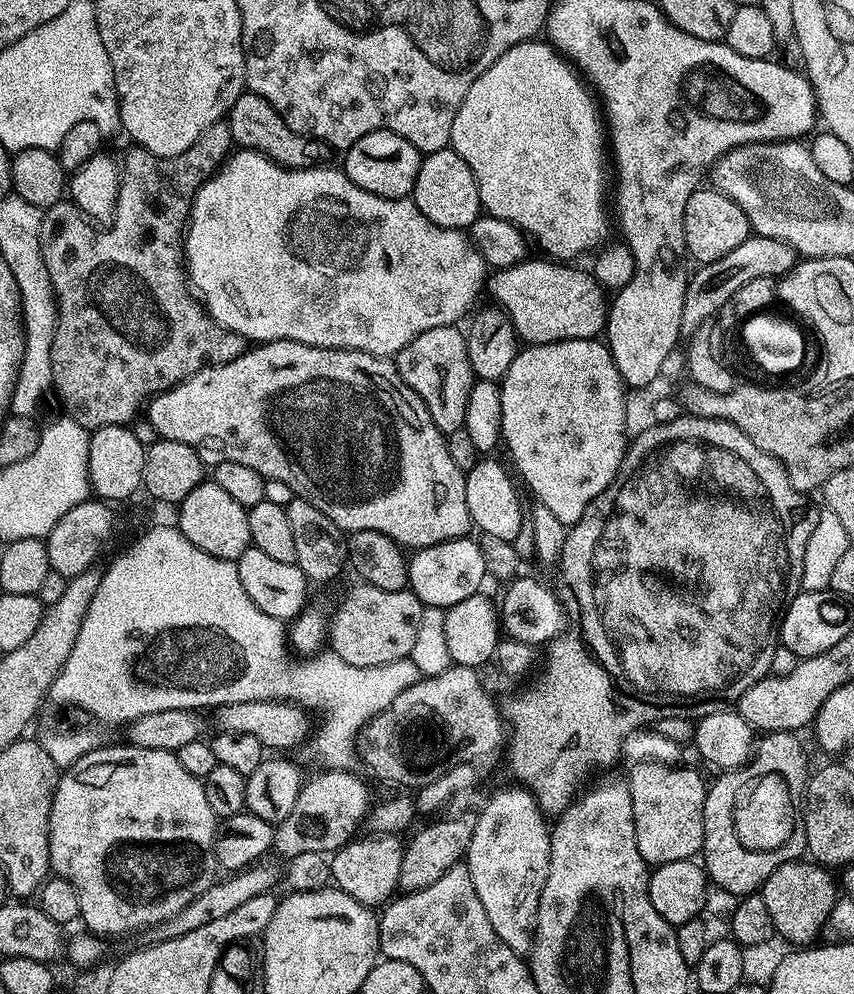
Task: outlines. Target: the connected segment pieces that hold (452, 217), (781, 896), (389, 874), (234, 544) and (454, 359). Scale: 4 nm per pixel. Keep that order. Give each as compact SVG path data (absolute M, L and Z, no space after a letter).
M450 146L437 152L429 152L421 159L411 199L415 200L418 210L422 210L426 218L430 218L430 222L443 228L468 230L482 215L478 182L470 166L466 166L464 159Z
M798 859L778 866L758 893L766 902L766 910L770 910L773 929L779 935L781 932L792 946L811 945L815 941L812 939L821 935L824 922L838 898L838 884L832 881L833 873L815 862L804 863L803 859Z
M379 834L380 836L364 836L353 838L337 852L331 853L331 883L341 888L350 898L360 904L383 906L393 899L400 884L400 871L406 863L404 858L405 845L400 844L401 837L396 834Z
M211 482L194 486L194 490L190 490L190 494L186 494L186 498L178 506L178 512L181 534L194 542L198 550L206 550L206 554L214 558L236 561L252 543L248 509L234 502L234 498L230 498L230 494L222 490L222 486Z
M438 326L418 334L401 352L396 353L394 363L398 374L422 398L434 426L442 433L463 428L466 418L466 398L474 383L470 358L466 354L466 336L456 326Z

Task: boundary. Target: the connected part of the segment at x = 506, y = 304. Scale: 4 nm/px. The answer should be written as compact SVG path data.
M525 258L519 264L493 271L486 284L487 295L497 300L495 303L514 326L517 337L525 345L599 337L608 319L605 289L592 277L591 271L583 272L572 268L576 266L548 258L539 259Z

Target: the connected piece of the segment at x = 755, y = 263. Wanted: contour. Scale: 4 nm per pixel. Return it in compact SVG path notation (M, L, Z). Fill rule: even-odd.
M750 234L742 246L737 246L735 250L730 250L726 258L718 258L718 262L699 265L696 273L687 277L685 288L686 298L682 302L682 326L680 327L681 337L691 337L692 333L699 328L705 327L708 319L715 317L722 306L730 298L730 294L735 294L742 287L742 282L750 282L754 278L763 276L774 276L782 278L791 268L795 268L798 263L797 253L791 248L779 244L774 238L766 238Z

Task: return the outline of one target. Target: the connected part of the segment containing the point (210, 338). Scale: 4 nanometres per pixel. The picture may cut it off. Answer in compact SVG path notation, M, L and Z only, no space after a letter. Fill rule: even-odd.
M221 122L210 126L203 134L190 145L185 152L177 156L155 156L147 152L145 148L133 147L132 153L122 160L122 175L120 177L120 203L116 206L116 215L111 221L109 232L95 232L93 221L81 212L78 205L71 199L65 198L54 206L43 209L43 224L40 230L42 258L46 262L46 270L49 271L55 292L56 306L59 312L59 324L53 338L52 387L55 394L60 395L60 404L63 411L74 422L78 422L83 428L95 430L102 426L114 426L122 424L131 425L136 411L141 411L142 405L158 392L167 392L176 384L190 378L195 372L201 372L213 364L225 364L234 358L238 358L246 350L246 341L236 332L229 332L221 324L216 323L207 311L202 307L201 301L194 295L189 281L186 279L186 257L184 255L184 238L186 225L192 211L192 200L196 192L203 186L212 173L228 159L233 151L234 141L232 131L227 123Z

